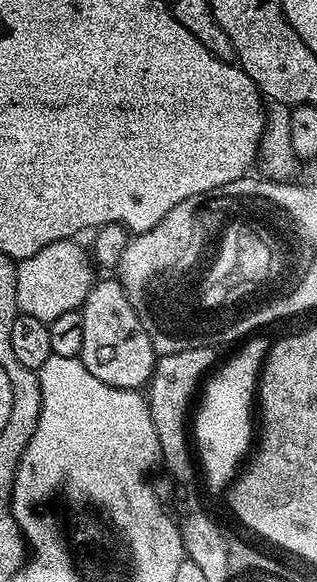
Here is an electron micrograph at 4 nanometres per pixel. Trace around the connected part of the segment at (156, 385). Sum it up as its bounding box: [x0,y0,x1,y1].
[147,347,214,442]

